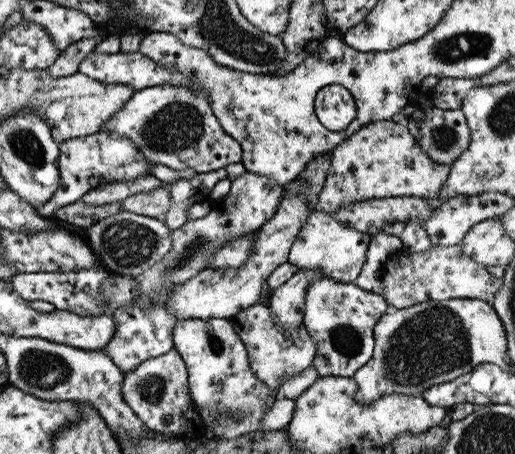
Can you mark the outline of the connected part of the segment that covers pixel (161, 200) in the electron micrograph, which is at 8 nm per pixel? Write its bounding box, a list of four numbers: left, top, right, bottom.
[121,188,171,218]

